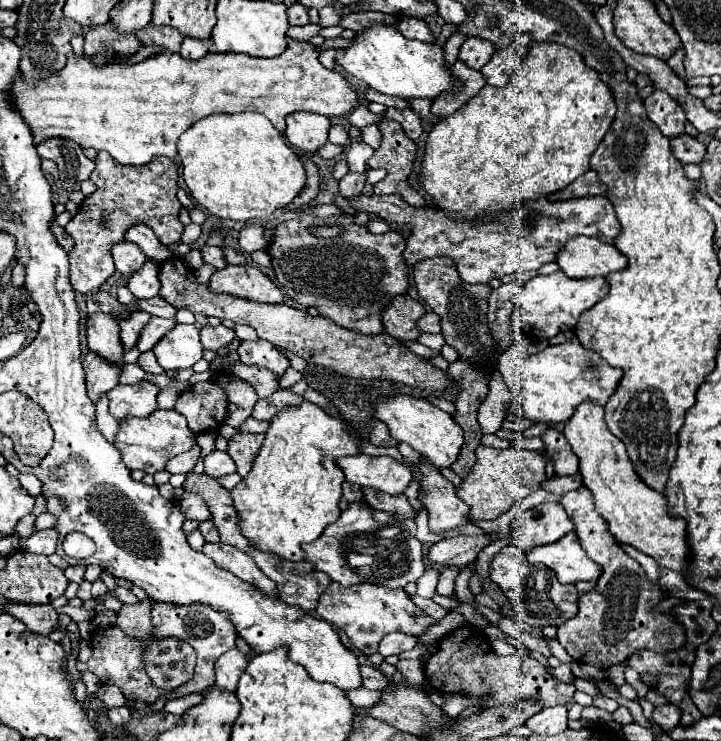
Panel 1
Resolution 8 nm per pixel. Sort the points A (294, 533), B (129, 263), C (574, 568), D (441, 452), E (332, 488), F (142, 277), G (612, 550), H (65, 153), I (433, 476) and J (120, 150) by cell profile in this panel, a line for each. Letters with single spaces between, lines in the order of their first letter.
A E
B
C
D
F
G
H
I
J

